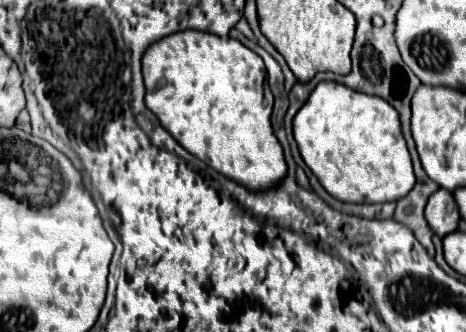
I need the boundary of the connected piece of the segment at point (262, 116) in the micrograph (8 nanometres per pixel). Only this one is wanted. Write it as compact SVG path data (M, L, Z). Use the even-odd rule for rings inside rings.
M201 30L175 32L147 48L143 56L143 80L147 88L145 106L187 152L253 192L271 190L285 180L287 162L271 128L271 104L265 102L265 66L263 60L239 40Z

